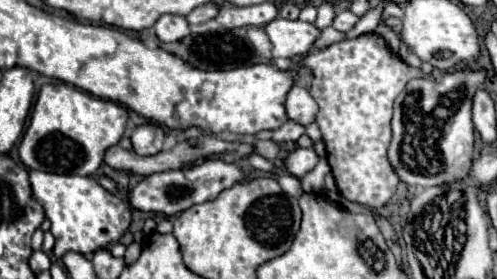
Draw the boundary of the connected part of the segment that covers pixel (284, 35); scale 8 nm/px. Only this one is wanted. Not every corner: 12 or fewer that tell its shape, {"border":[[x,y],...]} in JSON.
{"border":[[276,17],[264,25],[272,57],[302,57],[318,29]]}

